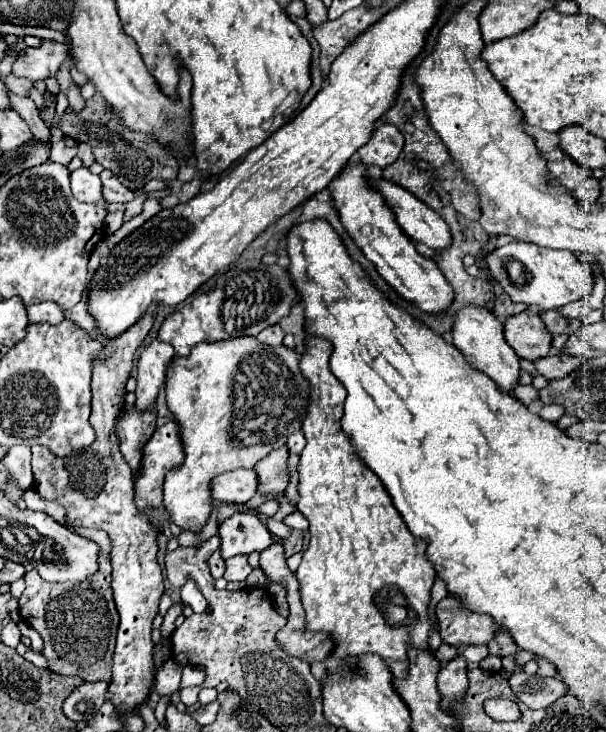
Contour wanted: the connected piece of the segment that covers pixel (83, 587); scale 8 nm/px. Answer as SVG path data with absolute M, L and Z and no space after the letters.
M71 528L72 533L94 541L100 547L98 571L82 583L48 583L36 571L24 575L26 589L20 597L22 619L40 633L44 647L42 655L48 661L48 669L64 677L80 677L86 683L112 681L112 655L114 639L118 631L118 611L114 607L110 589L110 539L98 529Z

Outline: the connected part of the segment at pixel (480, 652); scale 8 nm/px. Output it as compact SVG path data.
M486 645L466 647L466 649L462 651L462 655L466 657L466 661L472 661L472 663L480 663L484 657L488 657L488 647L486 647Z

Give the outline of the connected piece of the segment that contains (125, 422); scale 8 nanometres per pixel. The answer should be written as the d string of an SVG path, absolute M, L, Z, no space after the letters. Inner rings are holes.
M124 405L120 419L116 421L116 437L120 439L120 453L130 463L132 471L140 467L140 447L148 441L148 435L156 429L154 411L138 411Z

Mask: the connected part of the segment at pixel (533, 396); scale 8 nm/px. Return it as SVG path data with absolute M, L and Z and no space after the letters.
M518 385L518 387L516 387L516 391L514 391L514 397L516 397L520 403L524 403L526 407L530 407L530 405L532 405L532 401L536 401L536 399L538 399L538 391L536 391L532 385L528 385L528 387Z

